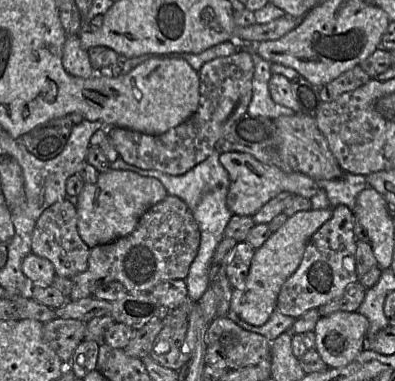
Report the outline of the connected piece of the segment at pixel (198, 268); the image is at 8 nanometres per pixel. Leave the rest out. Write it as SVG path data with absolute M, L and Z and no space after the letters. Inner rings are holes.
M214 152L203 162L196 165L183 175L172 176L162 173L157 170L144 170L134 165L126 163L123 159L118 159L111 163L111 170L126 170L132 171L144 177L151 177L159 180L165 187L169 196L176 196L183 200L192 212L199 230L200 230L200 245L197 256L193 260L189 273L185 279L188 289L188 302L197 303L204 292L209 287L209 269L214 252L224 238L224 230L233 216L228 209L226 200L229 188L229 175L219 161L220 154Z

